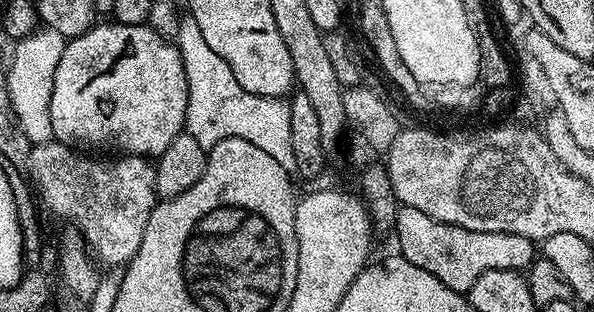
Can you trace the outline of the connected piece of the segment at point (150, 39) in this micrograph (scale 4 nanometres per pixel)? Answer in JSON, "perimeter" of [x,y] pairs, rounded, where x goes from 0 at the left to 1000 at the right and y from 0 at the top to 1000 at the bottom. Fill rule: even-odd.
{"perimeter":[[[194,71],[163,74],[145,109],[123,115],[109,138],[108,170],[98,199],[98,224],[91,237],[88,266],[88,298],[84,301],[84,404],[88,407],[88,436],[99,458],[120,468],[136,468],[135,462],[150,462],[155,474],[197,474],[194,481],[202,494],[219,500],[236,500],[244,506],[268,503],[271,487],[279,481],[279,468],[296,439],[305,433],[310,410],[310,381],[313,378],[313,340],[316,337],[316,292],[313,288],[313,237],[310,234],[308,192],[303,183],[303,163],[298,144],[281,128],[276,115],[268,115],[249,77],[234,77],[232,83],[212,83]]]}

